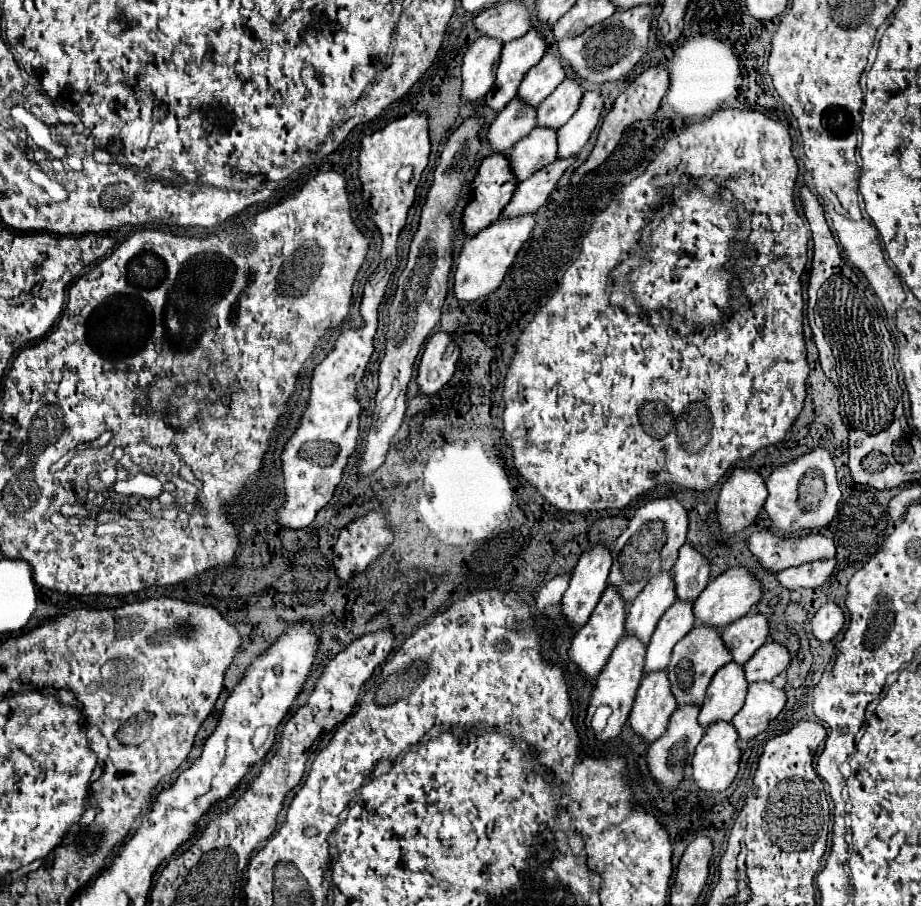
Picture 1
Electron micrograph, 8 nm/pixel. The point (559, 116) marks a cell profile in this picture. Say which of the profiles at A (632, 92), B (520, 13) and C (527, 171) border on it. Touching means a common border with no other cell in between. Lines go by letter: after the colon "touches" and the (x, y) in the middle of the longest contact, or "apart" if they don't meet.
A: apart
B: apart
C: touches (545, 128)

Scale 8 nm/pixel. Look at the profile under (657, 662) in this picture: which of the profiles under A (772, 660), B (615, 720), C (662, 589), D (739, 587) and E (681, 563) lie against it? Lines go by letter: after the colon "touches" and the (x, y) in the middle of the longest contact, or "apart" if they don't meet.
A: apart
B: touches (644, 661)
C: touches (659, 621)
D: touches (692, 614)
E: touches (685, 601)

